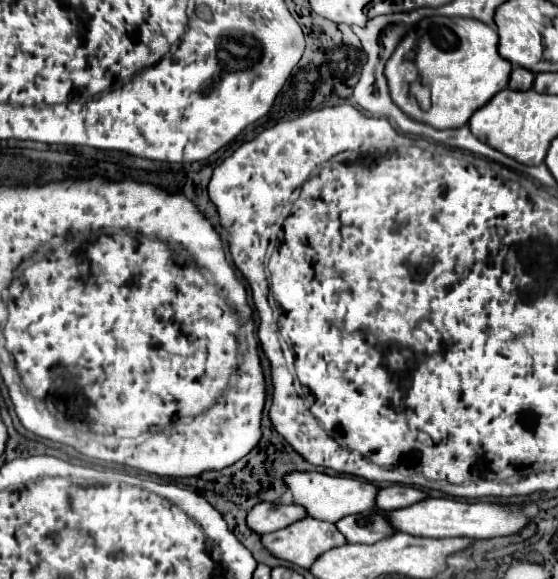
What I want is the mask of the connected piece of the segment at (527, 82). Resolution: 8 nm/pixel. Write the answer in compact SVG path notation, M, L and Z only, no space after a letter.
M516 67L510 75L508 85L510 85L510 89L516 89L516 91L528 91L534 85L534 73L524 67Z

